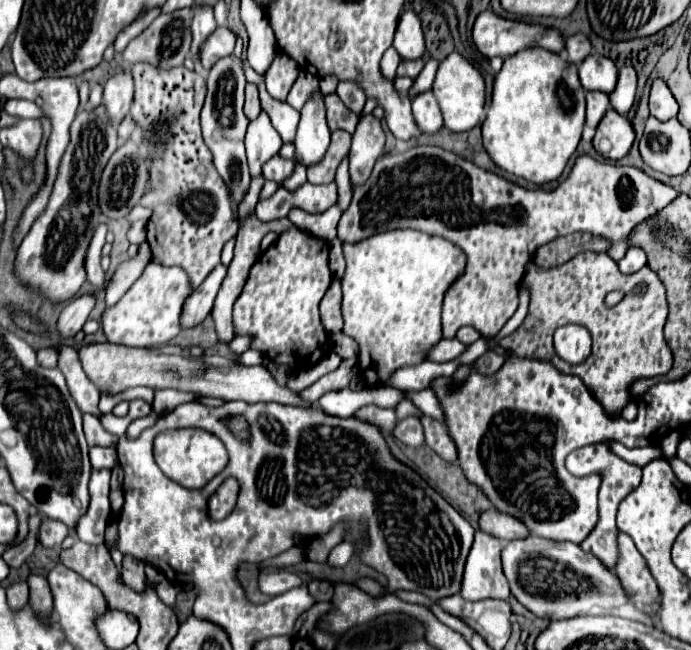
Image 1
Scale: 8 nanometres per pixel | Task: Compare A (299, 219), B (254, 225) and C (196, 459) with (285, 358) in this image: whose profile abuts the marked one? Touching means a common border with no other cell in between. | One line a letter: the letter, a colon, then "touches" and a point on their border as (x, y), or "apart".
A: touches (310, 234)
B: touches (239, 295)
C: apart

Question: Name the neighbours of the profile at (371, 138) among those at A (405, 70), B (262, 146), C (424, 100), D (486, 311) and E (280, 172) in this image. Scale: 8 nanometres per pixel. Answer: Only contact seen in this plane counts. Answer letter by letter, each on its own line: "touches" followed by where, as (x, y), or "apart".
A: apart
B: apart
C: apart
D: touches (370, 172)
E: apart

